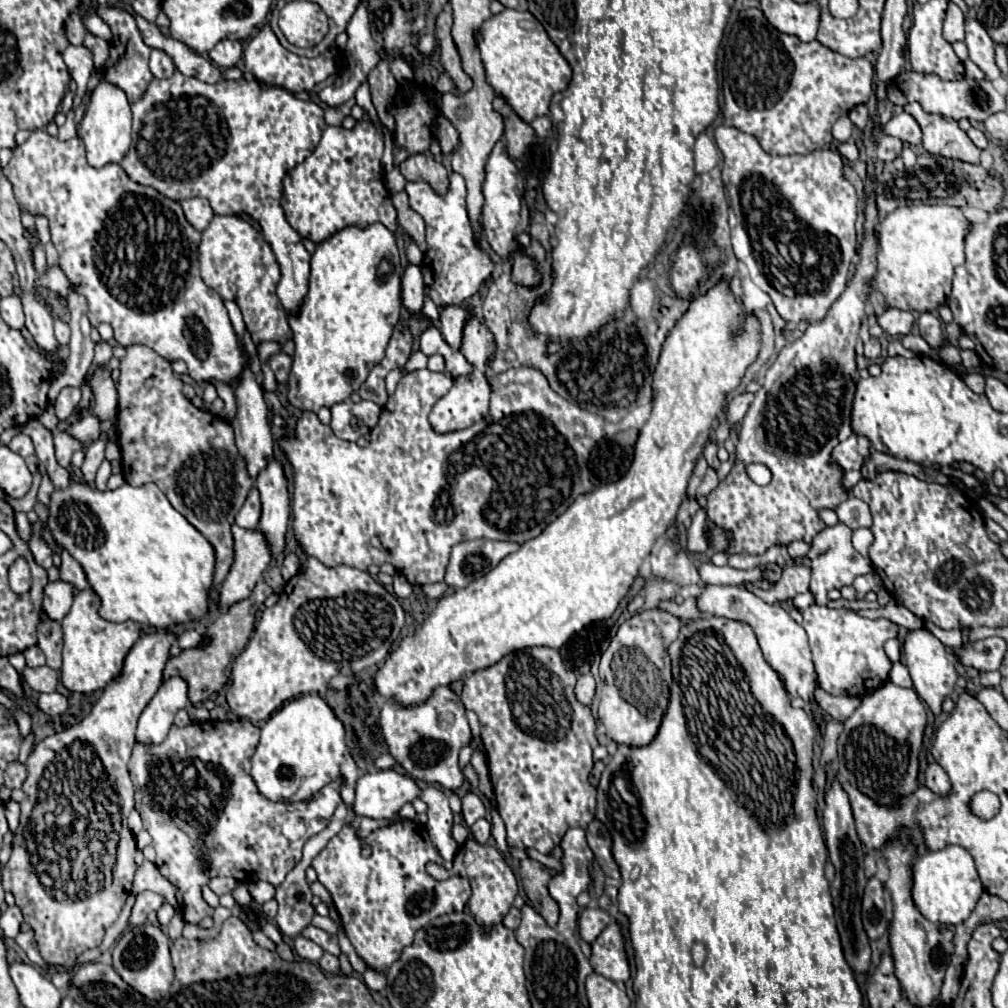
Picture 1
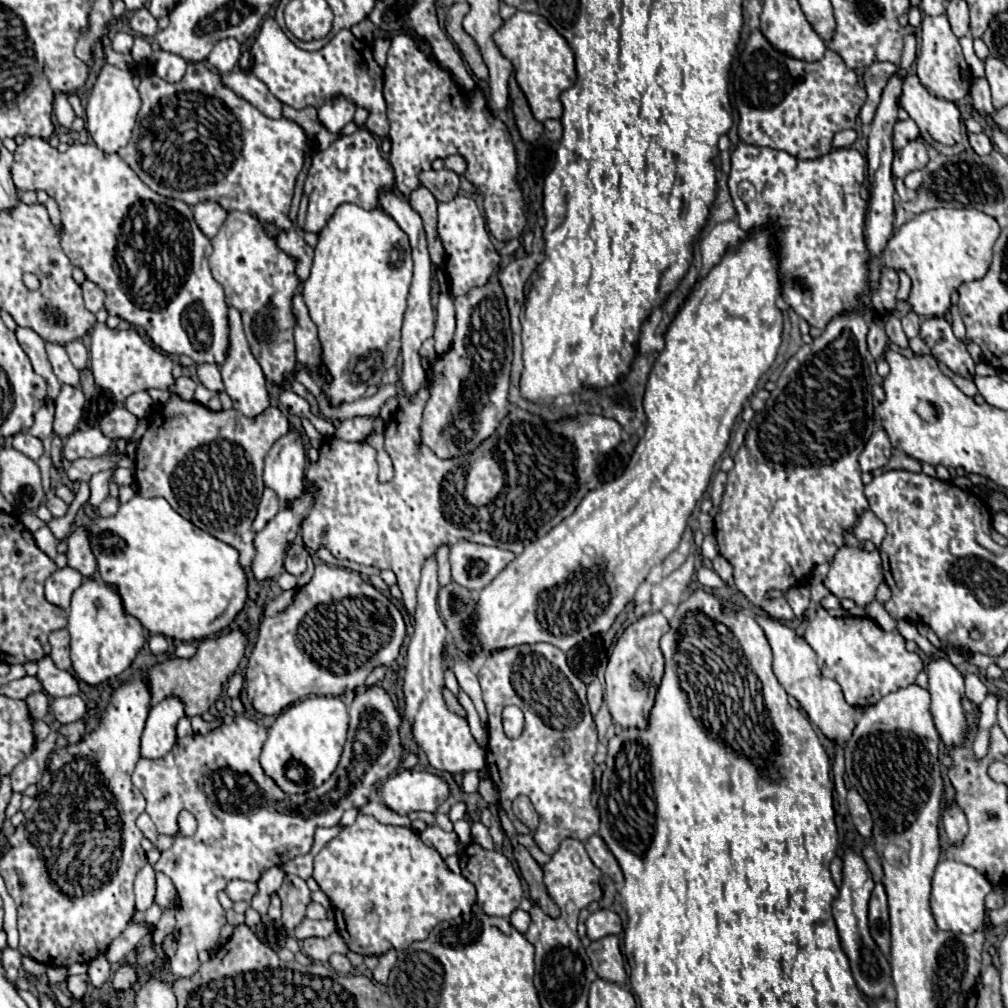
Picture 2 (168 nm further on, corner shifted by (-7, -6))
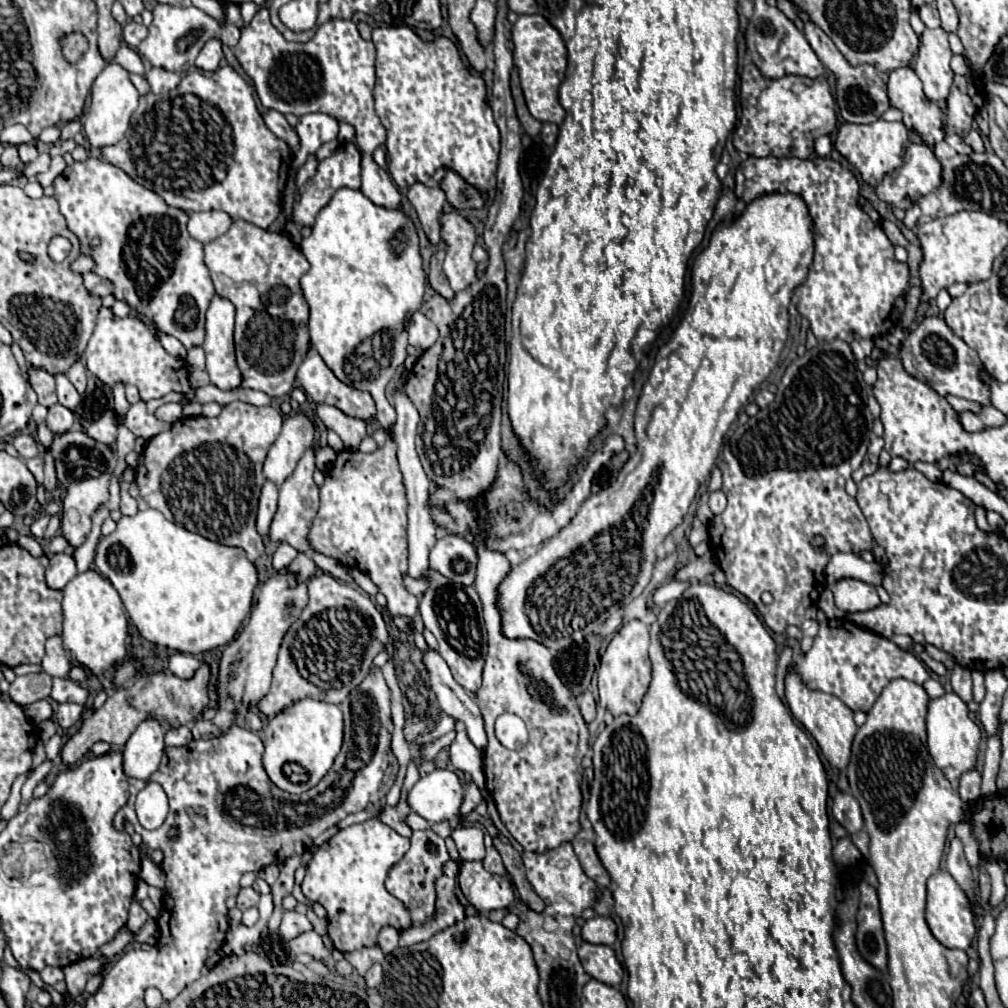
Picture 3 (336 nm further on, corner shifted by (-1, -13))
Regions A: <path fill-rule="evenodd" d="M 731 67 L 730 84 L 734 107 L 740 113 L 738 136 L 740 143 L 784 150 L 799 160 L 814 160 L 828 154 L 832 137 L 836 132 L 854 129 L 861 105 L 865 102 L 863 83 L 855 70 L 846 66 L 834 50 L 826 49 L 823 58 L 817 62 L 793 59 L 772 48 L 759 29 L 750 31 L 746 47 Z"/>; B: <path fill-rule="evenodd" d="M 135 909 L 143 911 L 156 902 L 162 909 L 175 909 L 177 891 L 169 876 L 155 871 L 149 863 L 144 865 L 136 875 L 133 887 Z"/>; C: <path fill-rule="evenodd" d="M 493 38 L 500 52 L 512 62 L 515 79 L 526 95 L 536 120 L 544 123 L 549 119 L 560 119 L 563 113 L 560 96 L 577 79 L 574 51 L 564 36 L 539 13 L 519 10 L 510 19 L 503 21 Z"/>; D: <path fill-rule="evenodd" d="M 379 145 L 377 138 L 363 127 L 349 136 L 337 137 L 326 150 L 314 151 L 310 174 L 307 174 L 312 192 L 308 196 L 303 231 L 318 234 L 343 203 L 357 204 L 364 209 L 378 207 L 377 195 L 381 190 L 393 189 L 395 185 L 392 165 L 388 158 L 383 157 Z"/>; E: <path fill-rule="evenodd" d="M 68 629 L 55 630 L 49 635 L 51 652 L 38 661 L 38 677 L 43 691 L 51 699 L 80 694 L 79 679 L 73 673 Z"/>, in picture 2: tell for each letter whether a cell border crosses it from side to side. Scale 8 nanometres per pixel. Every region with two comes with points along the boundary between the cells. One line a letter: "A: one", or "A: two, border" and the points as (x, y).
A: one
B: two, border (155, 871), (156, 886), (155, 901)
C: one
D: one
E: two, border (48, 657), (58, 667), (71, 670)

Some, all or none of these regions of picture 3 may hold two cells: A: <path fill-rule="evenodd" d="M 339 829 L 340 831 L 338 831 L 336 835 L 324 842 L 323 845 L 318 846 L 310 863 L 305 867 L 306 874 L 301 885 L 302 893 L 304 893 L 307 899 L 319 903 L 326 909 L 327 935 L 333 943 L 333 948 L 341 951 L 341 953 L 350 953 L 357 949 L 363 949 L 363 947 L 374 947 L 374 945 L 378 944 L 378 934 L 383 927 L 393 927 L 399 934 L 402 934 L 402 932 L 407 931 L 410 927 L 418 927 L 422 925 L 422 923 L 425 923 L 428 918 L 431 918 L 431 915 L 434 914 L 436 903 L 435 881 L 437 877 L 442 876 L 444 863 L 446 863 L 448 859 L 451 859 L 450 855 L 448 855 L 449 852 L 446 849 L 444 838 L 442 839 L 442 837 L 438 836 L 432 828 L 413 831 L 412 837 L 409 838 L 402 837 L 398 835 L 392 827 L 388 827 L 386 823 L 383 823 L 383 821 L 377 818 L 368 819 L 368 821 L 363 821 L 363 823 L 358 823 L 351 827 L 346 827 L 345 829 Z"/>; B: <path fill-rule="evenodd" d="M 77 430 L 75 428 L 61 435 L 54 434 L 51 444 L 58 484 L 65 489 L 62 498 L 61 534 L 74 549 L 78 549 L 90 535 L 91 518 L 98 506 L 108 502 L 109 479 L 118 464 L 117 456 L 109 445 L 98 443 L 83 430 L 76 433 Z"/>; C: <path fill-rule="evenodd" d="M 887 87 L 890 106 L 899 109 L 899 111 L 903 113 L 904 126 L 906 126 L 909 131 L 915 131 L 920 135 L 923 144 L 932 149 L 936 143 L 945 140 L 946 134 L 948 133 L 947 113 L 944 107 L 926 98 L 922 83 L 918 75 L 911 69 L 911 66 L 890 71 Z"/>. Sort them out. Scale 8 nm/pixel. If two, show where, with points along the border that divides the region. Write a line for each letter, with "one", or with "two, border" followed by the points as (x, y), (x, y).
A: two, border (409, 838), (409, 848), (386, 873), (384, 885), (403, 904), (410, 915), (413, 926)
B: one
C: one

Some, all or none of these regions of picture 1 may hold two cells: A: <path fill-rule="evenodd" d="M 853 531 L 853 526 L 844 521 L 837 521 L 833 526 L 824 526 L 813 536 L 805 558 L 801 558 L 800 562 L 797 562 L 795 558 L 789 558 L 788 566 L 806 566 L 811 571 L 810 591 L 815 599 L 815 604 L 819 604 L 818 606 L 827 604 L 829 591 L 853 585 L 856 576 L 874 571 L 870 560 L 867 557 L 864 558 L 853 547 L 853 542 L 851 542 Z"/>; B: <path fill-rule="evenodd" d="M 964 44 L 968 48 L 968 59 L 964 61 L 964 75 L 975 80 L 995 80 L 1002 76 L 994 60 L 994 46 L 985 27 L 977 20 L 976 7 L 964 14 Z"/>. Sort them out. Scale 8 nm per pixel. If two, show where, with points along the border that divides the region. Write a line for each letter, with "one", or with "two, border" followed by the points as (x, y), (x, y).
A: one
B: two, border (968, 59), (984, 73), (986, 78)

